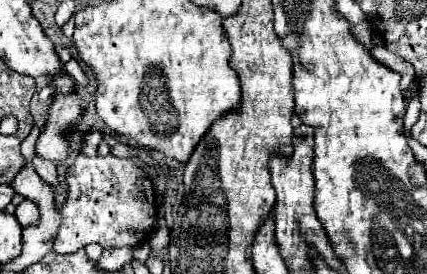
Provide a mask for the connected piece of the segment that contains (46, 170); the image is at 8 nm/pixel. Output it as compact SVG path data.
M37 156L33 159L33 166L38 173L47 183L53 186L57 186L60 184L60 180L57 174L57 170L55 165L48 160L44 160Z

